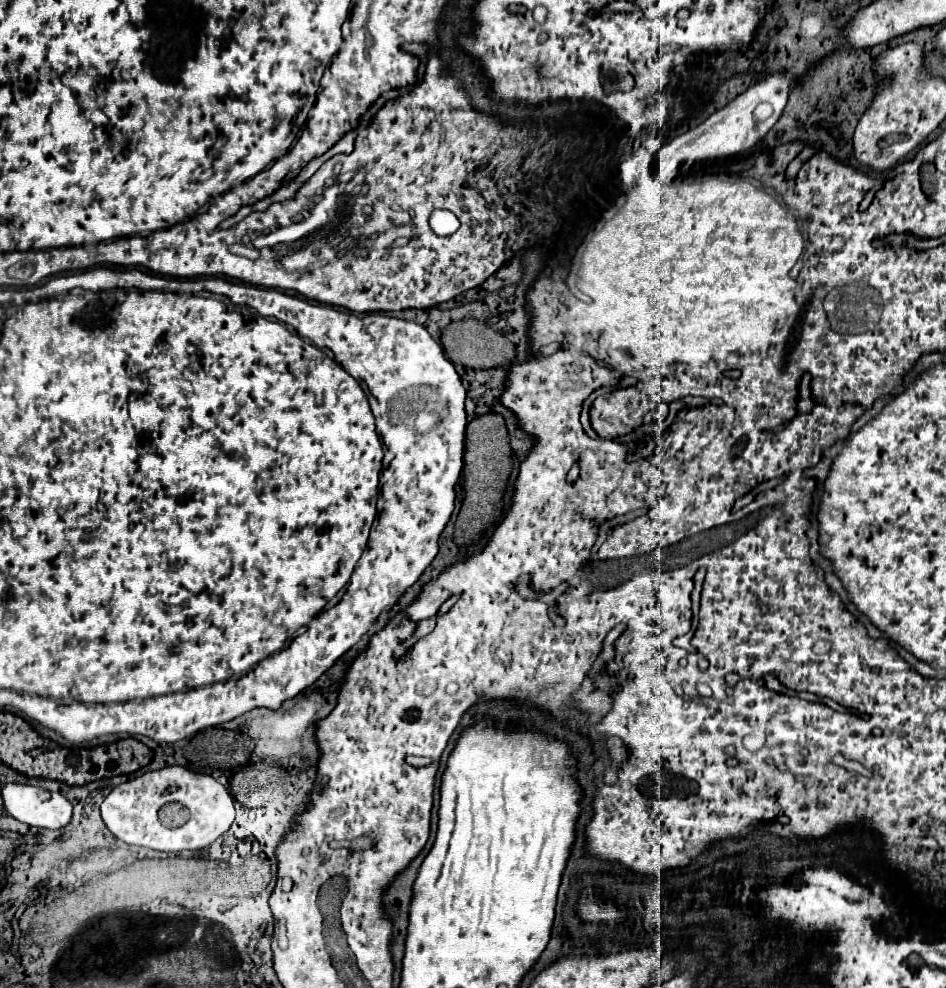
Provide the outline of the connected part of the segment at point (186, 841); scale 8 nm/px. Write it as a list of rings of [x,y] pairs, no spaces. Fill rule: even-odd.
[[[166,766],[118,784],[102,802],[102,820],[126,844],[164,852],[198,852],[228,832],[234,822],[234,800],[212,776]]]

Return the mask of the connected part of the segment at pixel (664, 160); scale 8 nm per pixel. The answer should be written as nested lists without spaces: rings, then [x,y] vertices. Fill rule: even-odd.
[[[774,72],[766,80],[750,86],[744,94],[734,98],[722,110],[716,110],[700,126],[690,128],[686,134],[676,136],[668,144],[664,144],[658,150],[658,156],[656,156],[656,172],[658,172],[656,178],[662,180],[664,184],[670,184],[676,178],[676,170],[682,164],[698,164],[698,162],[708,162],[708,160],[720,160],[720,158],[728,158],[728,156],[742,154],[742,152],[750,150],[768,134],[768,130],[782,116],[782,110],[784,110],[786,100],[788,100],[788,92],[790,92],[790,76],[784,74],[784,72]],[[762,102],[768,102],[774,108],[774,114],[764,122],[756,122],[756,120],[752,120],[752,112]]]

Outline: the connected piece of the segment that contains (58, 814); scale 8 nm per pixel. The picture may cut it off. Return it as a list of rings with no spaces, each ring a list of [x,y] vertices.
[[[6,784],[2,788],[2,798],[4,798],[4,808],[6,812],[28,824],[28,826],[36,826],[36,828],[48,828],[48,830],[60,830],[64,828],[70,820],[72,820],[72,804],[58,792],[48,792],[42,790],[38,786],[24,786],[24,784]]]

